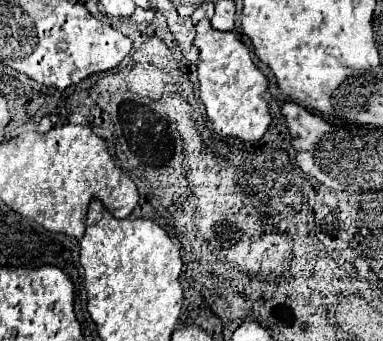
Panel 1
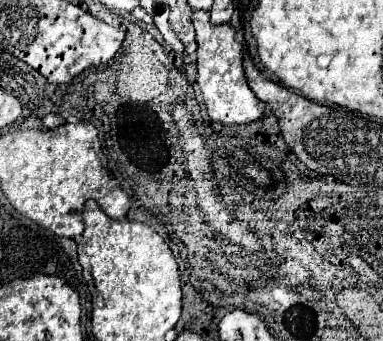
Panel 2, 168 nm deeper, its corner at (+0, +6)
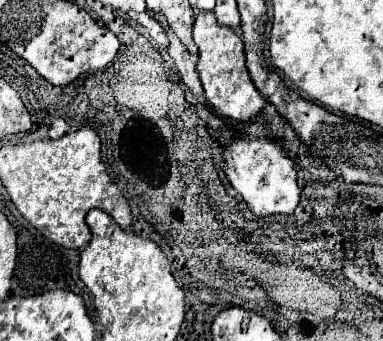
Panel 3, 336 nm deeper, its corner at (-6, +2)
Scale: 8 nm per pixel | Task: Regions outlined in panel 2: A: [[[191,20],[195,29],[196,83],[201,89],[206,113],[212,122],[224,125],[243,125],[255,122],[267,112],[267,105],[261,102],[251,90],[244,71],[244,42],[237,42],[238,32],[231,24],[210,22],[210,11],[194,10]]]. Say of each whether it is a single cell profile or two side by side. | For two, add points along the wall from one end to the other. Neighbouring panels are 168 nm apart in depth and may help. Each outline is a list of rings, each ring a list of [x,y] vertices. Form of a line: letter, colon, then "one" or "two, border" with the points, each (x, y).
A: one

